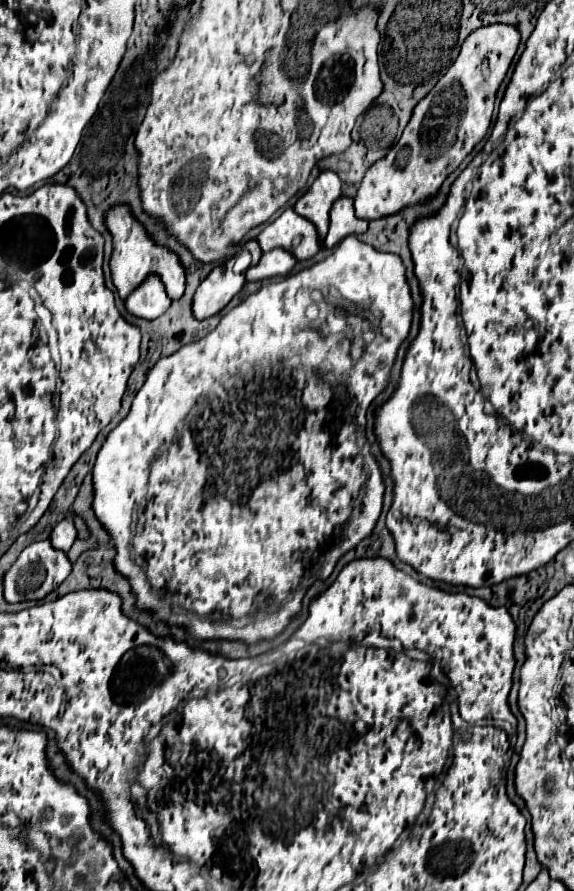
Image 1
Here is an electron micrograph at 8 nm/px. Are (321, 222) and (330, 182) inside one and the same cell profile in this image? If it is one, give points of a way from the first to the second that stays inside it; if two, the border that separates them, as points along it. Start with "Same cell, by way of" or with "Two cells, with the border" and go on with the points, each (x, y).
Same cell, by way of (324, 207)

